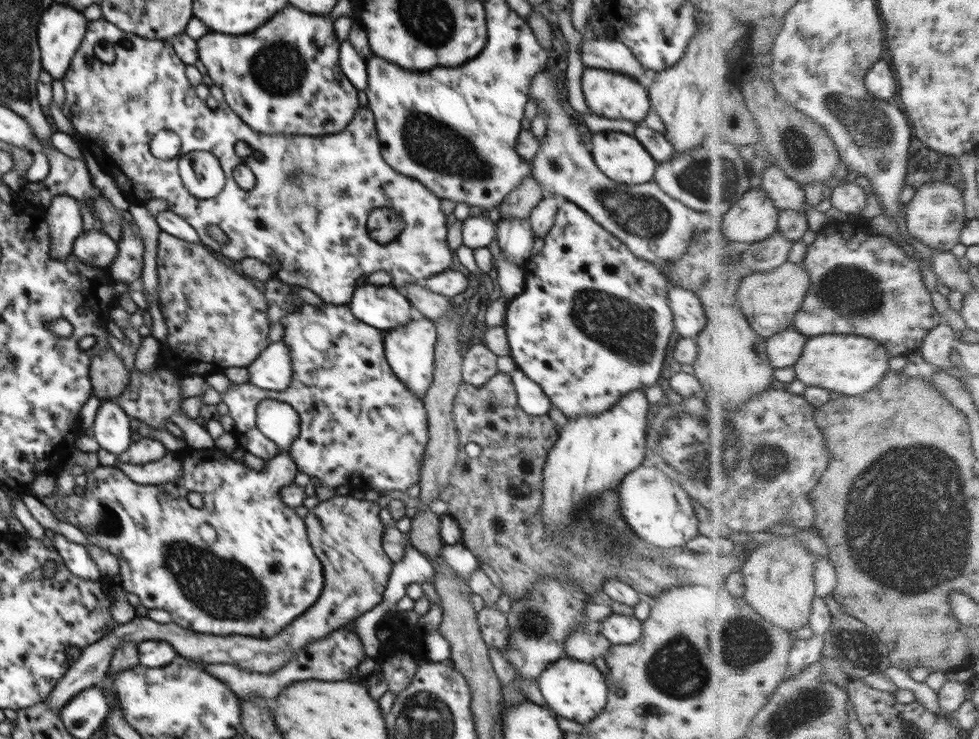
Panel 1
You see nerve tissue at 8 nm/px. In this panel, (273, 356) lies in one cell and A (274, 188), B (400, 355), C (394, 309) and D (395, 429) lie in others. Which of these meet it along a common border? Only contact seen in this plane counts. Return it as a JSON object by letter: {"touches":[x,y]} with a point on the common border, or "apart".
{"A":"apart","B":"apart","C":"apart","D":{"touches":[290,378]}}

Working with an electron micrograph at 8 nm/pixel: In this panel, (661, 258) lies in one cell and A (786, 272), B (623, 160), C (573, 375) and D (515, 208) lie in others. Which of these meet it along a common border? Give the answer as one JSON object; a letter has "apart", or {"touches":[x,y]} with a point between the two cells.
{"A":"apart","B":{"touches":[612,179]},"C":{"touches":[613,235]},"D":{"touches":[539,184]}}

